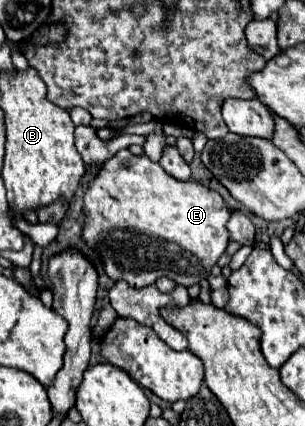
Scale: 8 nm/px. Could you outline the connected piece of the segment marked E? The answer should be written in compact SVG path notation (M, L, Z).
M121 149L115 157L103 163L97 177L89 183L83 211L83 239L89 247L99 251L105 273L113 281L127 281L135 287L151 285L157 277L169 277L185 287L197 285L203 277L209 277L211 267L225 253L231 239L227 231L231 209L217 191L195 179L179 181L163 171L163 167L151 161L147 155L133 155L129 149Z

